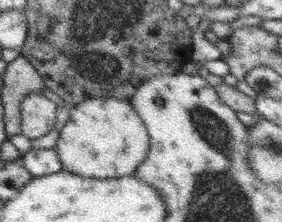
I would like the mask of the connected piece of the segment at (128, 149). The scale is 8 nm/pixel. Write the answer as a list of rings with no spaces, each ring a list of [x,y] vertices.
[[[86,99],[72,106],[54,147],[63,170],[86,178],[125,177],[135,173],[150,148],[149,134],[129,101]]]

